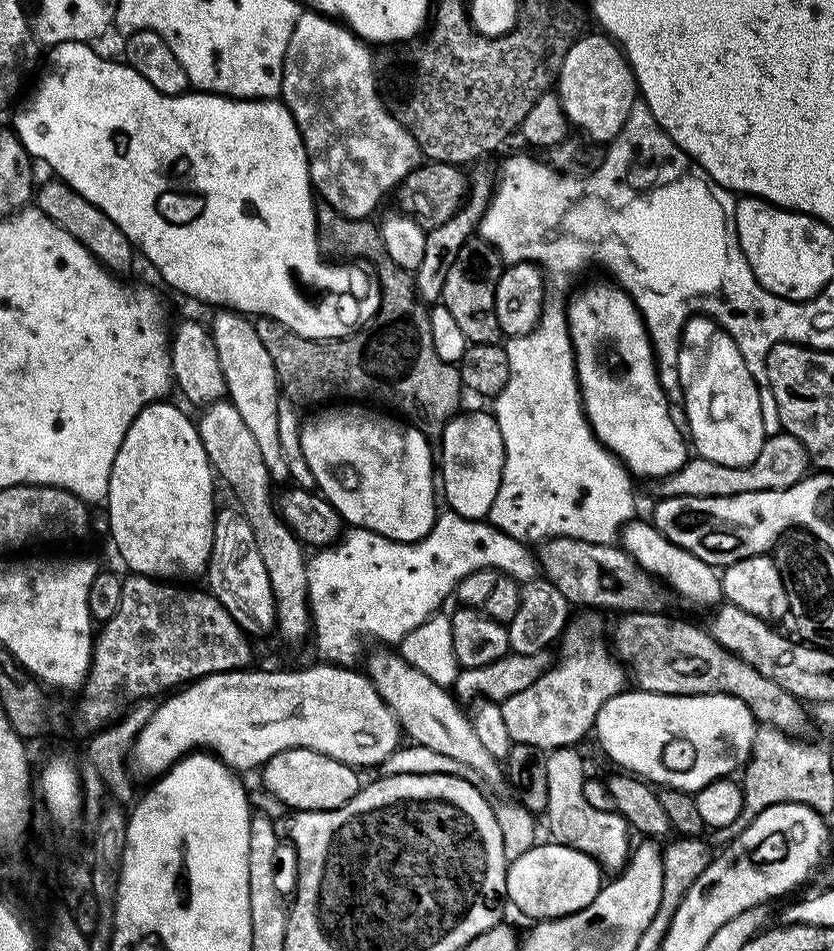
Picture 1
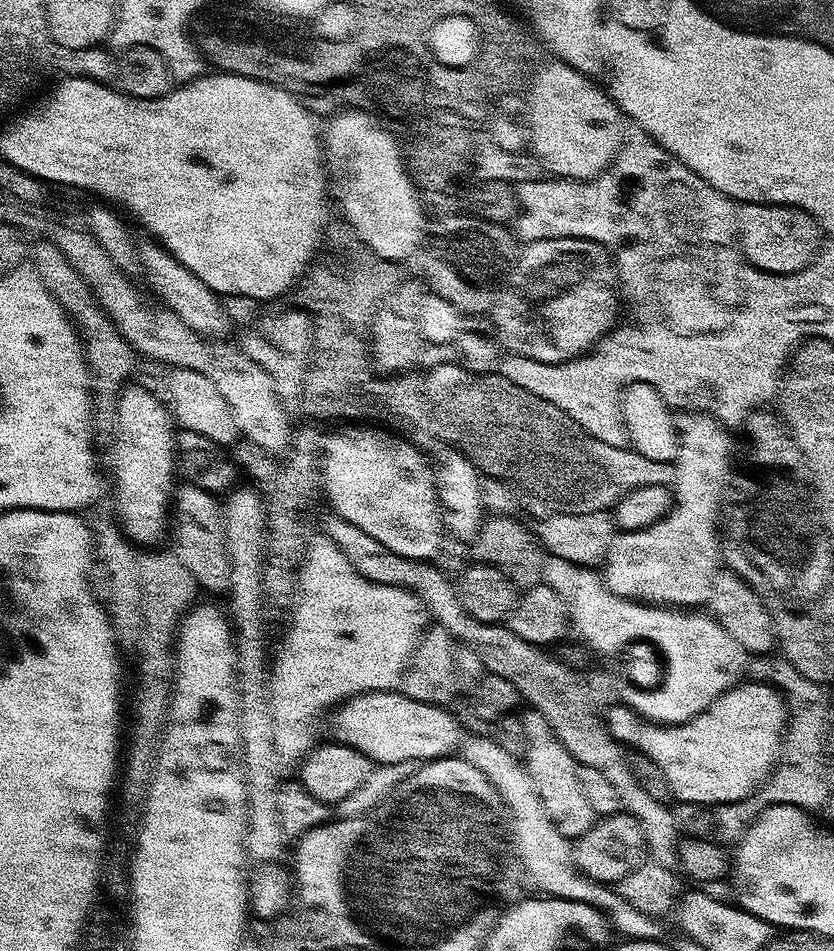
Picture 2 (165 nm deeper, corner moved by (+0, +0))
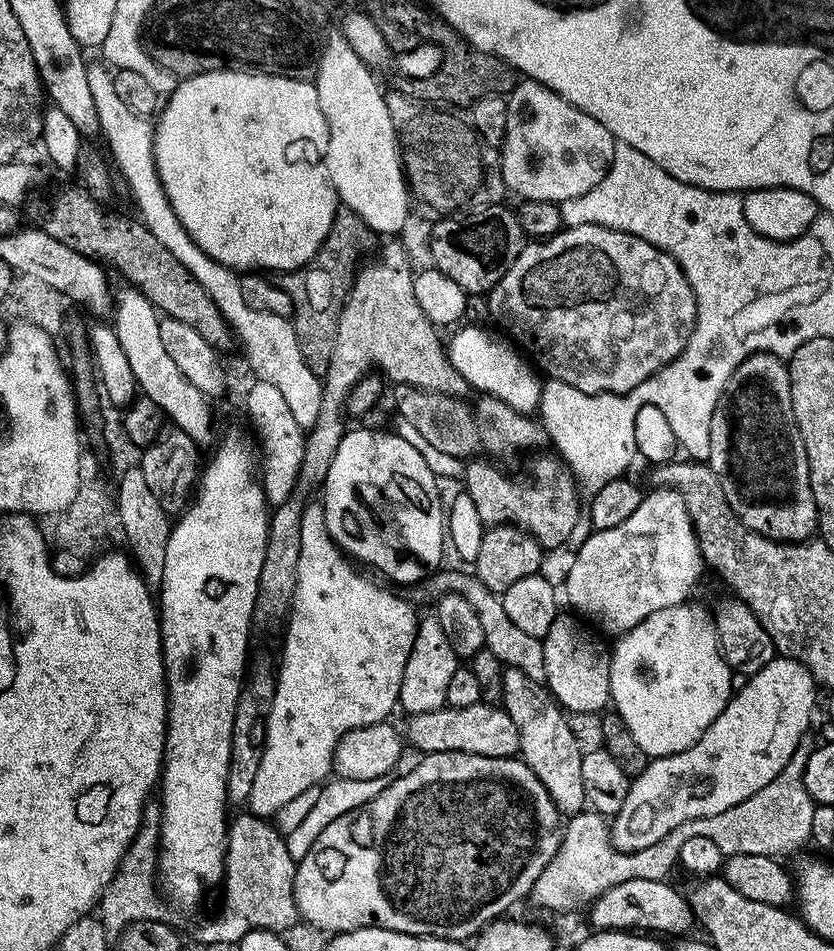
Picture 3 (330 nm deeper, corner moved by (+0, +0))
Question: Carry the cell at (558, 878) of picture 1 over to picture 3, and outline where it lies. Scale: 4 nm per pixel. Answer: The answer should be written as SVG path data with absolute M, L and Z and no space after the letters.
M777 655L775 660L762 666L762 670L758 670L752 676L747 677L743 683L741 688L739 685L735 689L732 699L724 707L722 714L718 714L718 718L714 718L714 722L702 734L702 738L698 738L698 742L694 742L694 746L690 746L673 756L649 759L646 770L642 770L642 774L631 781L626 800L610 824L613 847L622 852L630 852L637 848L651 846L669 834L674 826L679 826L682 822L689 822L690 819L706 818L710 815L719 814L722 810L728 810L730 806L738 806L738 802L746 802L746 798L750 798L750 794L758 794L758 790L762 790L762 786L766 786L766 782L774 782L774 778L778 778L782 766L786 766L786 762L790 762L798 742L806 735L809 731L808 727L812 724L812 711L816 708L816 692L818 693L816 679L810 674L810 670L806 670L806 666L802 666L796 660L790 660L786 656Z

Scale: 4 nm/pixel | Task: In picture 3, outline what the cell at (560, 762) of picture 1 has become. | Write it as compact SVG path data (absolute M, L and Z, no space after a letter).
M509 666L505 667L502 673L502 707L506 714L510 714L514 726L518 726L519 759L528 764L530 770L534 770L538 782L542 782L542 786L546 786L550 798L556 803L556 808L561 814L580 812L586 804L582 780L582 747L580 748L579 742L576 741L575 730L568 725L565 709L553 699L553 695L539 679L530 677L522 670Z

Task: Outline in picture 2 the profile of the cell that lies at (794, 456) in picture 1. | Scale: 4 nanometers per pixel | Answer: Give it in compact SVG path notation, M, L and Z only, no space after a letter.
M459 362L453 364L440 364L437 368L432 368L422 380L424 386L424 395L428 401L428 407L432 413L432 422L436 425L436 435L441 441L444 440L453 449L459 450L480 469L485 477L493 480L499 480L501 485L507 486L517 497L524 499L524 504L539 518L551 518L558 516L581 516L582 514L590 514L591 512L602 512L611 509L626 494L630 494L630 490L638 490L642 486L662 486L668 488L675 482L675 466L670 460L651 460L636 451L631 446L610 446L606 442L599 441L594 438L586 430L570 418L566 411L560 410L558 406L554 406L552 402L548 402L545 398L538 398L538 395L532 394L529 390L522 390L520 386L514 386L514 382L510 382L507 378L499 374L485 374L483 372L471 372L466 370L464 365Z

